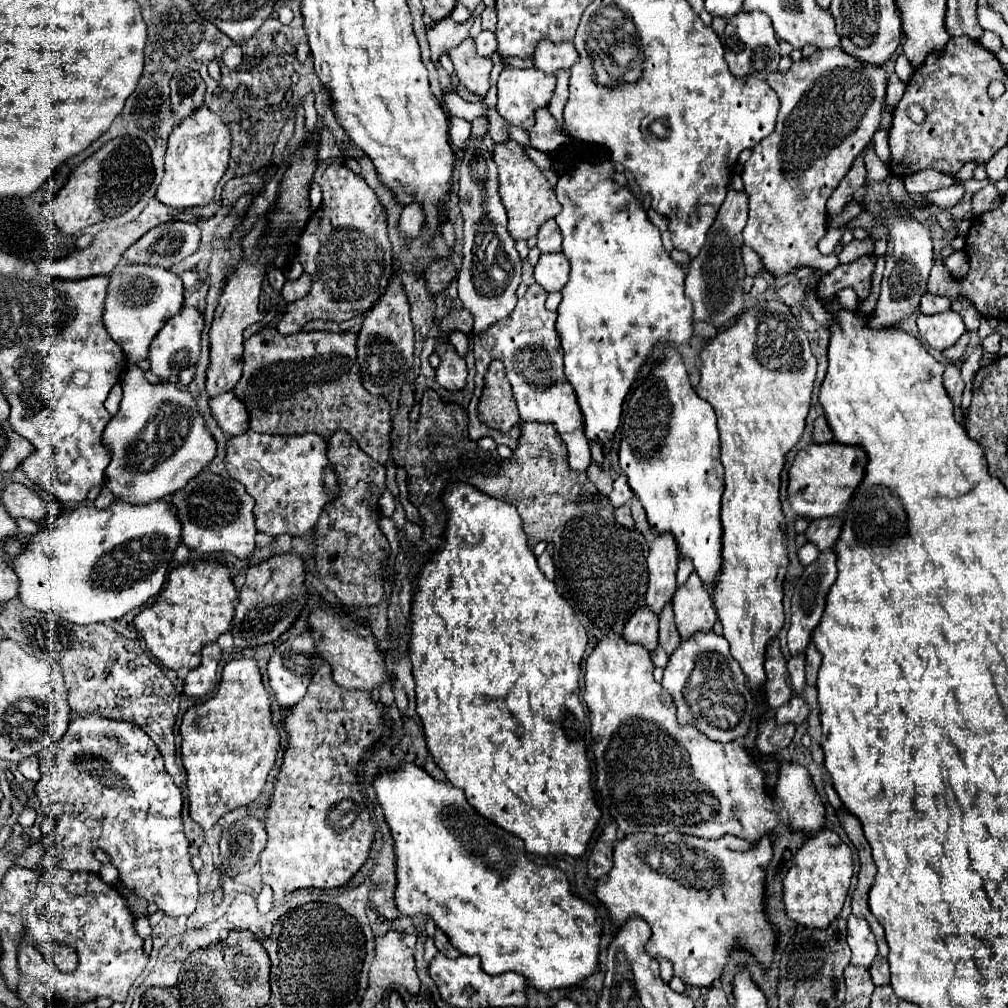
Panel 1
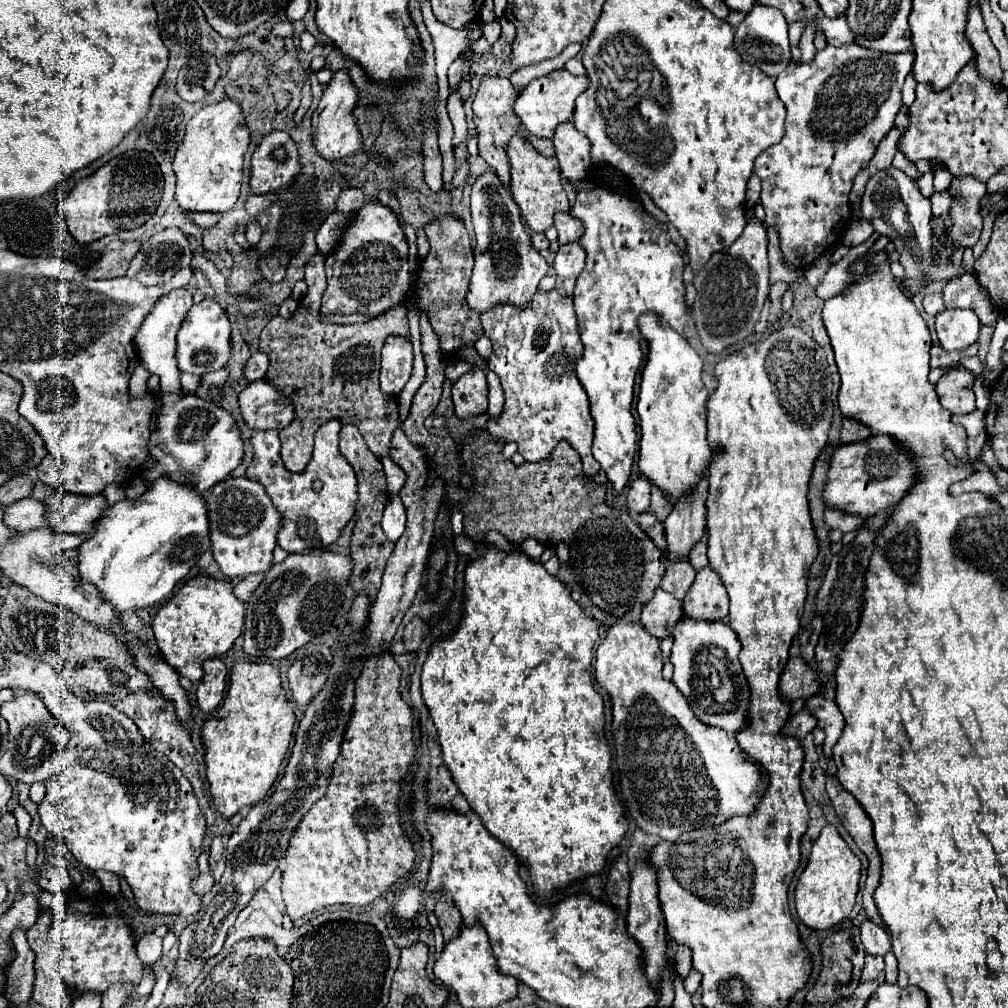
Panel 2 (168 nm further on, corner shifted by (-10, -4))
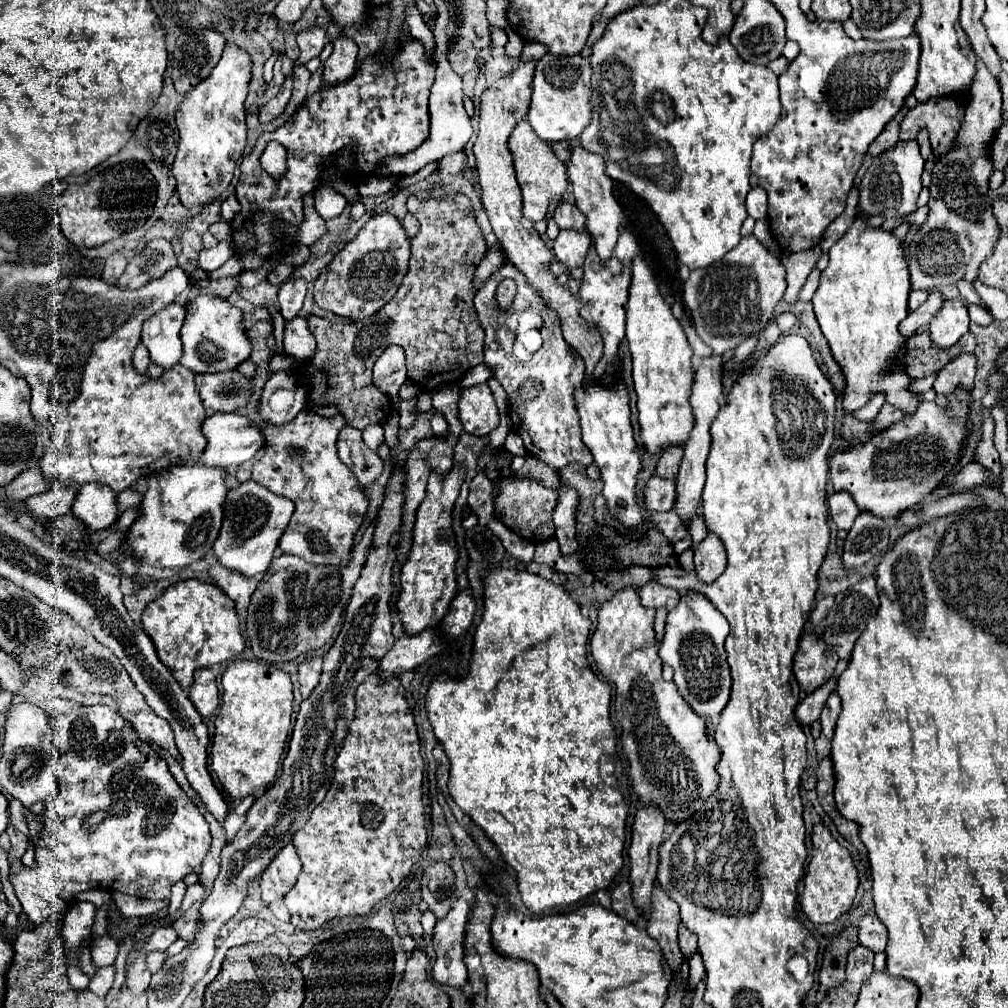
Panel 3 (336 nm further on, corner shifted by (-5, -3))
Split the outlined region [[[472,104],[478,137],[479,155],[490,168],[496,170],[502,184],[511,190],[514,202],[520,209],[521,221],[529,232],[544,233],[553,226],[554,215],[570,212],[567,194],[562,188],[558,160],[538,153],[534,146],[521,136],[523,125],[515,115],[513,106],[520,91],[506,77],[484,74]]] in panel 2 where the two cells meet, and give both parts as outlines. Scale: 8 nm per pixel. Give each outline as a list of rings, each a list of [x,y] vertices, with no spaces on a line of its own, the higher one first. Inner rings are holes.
[[[484,74],[472,104],[474,123],[478,137],[479,155],[486,161],[490,168],[496,170],[502,184],[509,188],[511,173],[506,146],[509,139],[520,133],[523,125],[515,115],[513,106],[520,91],[512,85],[506,77]]]
[[[520,133],[509,139],[506,153],[511,173],[509,190],[520,209],[521,221],[529,232],[544,233],[553,226],[554,215],[558,212],[570,212],[571,209],[567,194],[562,188],[564,178],[561,176],[558,160],[555,156],[545,157],[538,153]]]

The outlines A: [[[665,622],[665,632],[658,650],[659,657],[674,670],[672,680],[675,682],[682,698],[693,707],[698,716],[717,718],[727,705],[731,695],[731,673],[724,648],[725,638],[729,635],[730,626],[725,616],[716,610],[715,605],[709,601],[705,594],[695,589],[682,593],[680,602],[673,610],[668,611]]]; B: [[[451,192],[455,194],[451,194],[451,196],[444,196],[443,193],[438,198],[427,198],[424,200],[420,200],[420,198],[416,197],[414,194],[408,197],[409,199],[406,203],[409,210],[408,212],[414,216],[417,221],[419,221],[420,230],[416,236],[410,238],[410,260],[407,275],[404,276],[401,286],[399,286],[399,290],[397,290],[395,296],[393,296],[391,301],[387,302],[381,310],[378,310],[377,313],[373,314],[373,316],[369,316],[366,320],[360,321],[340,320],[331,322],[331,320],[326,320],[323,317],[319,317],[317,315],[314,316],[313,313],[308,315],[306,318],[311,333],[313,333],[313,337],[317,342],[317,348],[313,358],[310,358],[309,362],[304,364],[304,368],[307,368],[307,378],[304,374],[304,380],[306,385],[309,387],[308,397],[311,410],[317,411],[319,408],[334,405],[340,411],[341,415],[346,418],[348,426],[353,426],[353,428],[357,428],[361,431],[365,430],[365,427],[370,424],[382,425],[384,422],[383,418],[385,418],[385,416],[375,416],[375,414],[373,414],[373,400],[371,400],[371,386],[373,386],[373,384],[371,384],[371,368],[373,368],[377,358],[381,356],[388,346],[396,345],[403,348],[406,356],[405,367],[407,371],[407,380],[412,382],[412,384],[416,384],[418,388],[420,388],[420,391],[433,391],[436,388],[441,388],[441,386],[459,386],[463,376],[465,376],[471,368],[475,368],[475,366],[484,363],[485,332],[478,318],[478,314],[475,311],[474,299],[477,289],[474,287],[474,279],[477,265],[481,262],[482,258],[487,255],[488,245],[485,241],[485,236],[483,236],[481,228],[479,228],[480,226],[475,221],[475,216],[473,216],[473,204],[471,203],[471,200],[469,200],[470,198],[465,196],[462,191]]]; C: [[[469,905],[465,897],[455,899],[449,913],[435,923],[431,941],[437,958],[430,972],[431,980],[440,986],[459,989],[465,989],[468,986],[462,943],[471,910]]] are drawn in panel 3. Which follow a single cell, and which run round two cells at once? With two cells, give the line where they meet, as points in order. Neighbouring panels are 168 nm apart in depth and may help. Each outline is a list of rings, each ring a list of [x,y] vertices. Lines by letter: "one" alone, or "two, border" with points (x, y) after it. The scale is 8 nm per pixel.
A: one
B: one
C: one

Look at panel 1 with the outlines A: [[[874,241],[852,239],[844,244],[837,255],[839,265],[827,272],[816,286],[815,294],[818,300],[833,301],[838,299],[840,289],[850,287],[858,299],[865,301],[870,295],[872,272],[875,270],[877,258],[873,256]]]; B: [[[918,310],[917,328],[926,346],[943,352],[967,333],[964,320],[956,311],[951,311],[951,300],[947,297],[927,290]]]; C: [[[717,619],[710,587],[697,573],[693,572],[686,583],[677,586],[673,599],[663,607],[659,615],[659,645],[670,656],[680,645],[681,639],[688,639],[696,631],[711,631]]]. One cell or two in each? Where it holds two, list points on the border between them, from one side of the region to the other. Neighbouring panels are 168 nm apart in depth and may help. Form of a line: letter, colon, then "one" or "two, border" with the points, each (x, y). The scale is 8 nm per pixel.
A: two, border (872, 255), (863, 255), (846, 264), (839, 264)
B: two, border (950, 310), (934, 313), (919, 314)
C: two, border (671, 602), (675, 627), (681, 638)

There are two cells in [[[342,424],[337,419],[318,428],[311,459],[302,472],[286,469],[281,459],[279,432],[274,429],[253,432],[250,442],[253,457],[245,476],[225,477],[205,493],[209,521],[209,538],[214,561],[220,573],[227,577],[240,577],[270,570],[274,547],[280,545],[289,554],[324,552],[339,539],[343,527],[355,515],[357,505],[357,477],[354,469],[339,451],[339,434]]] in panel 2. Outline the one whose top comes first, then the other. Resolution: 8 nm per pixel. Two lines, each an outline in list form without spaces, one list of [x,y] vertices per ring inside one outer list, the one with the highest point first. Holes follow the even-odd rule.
[[[337,419],[318,428],[311,459],[302,472],[286,469],[281,459],[279,432],[274,429],[253,432],[250,442],[253,457],[245,476],[262,485],[281,516],[277,545],[289,554],[324,552],[339,539],[343,527],[355,515],[357,477],[339,451],[342,424]]]
[[[246,476],[225,477],[204,494],[209,521],[209,538],[214,561],[220,573],[240,577],[270,570],[281,516],[264,487]]]

